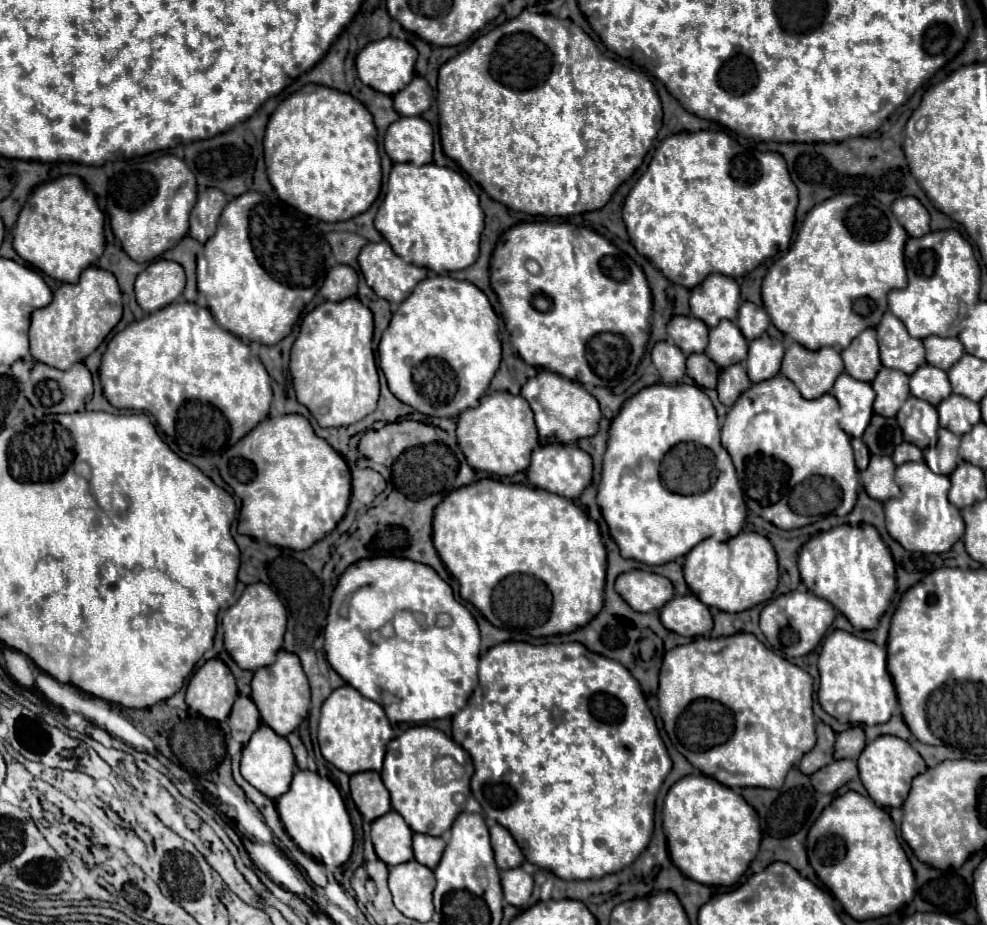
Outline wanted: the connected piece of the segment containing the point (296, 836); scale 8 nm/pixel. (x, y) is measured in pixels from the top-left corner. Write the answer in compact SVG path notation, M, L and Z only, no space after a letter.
M296 770L288 792L276 798L276 810L286 832L302 848L302 852L314 856L322 864L332 866L340 866L350 858L354 828L338 788L328 778L322 778L310 770Z

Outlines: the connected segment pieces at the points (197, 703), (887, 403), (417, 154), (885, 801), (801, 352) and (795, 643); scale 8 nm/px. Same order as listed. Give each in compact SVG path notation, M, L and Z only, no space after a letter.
M218 658L204 662L186 688L186 704L210 720L224 720L236 696L236 680L230 668Z
M882 368L878 376L872 380L872 388L876 392L874 412L880 416L896 416L904 400L910 396L908 376L894 368Z
M398 118L384 136L384 150L392 162L430 164L432 162L432 126L424 118Z
M878 736L862 750L858 758L858 770L860 770L860 780L868 790L868 796L882 808L894 808L902 806L902 802L910 792L912 778L922 774L926 770L926 764L922 756L906 740L898 736Z
M798 342L790 344L784 354L780 374L790 378L800 394L808 400L832 390L834 380L844 372L840 352L832 346L810 350Z
M792 590L788 594L778 596L776 600L772 600L770 604L766 604L760 612L760 630L764 632L766 640L770 642L770 646L778 652L782 652L786 658L796 658L796 656L804 656L808 652L812 652L822 636L826 634L828 626L834 622L836 612L834 606L812 594L812 592L798 592Z

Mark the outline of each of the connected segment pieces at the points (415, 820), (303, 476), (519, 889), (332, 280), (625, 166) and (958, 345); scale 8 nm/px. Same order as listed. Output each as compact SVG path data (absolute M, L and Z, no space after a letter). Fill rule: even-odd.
M412 726L386 746L382 780L390 792L392 808L414 832L442 836L450 830L454 818L462 812L462 804L454 802L454 794L460 792L464 796L470 796L472 772L474 768L470 756L452 738L432 726ZM460 764L466 768L466 774Z
M300 414L266 418L260 422L240 442L223 452L218 470L224 482L238 496L246 496L238 516L238 532L282 548L306 550L312 546L312 542L322 540L342 520L350 502L352 476L348 464L326 440L314 434L310 422Z
M516 868L516 870L502 870L500 878L504 888L504 902L512 906L522 906L528 902L534 886L530 874L526 874L522 868Z
M338 264L328 272L328 278L324 280L324 286L320 288L320 294L326 300L338 302L338 300L356 296L356 288L358 288L358 276L356 276L354 268Z
M524 10L520 16L500 24L492 32L476 38L464 52L450 58L438 74L438 116L439 133L442 138L444 154L450 156L460 164L460 168L482 186L482 190L496 202L506 204L510 210L526 212L532 216L546 218L568 217L574 214L582 214L588 210L602 208L610 196L616 192L616 188L626 182L644 162L644 156L648 154L660 126L662 126L662 106L660 98L648 80L644 72L630 70L616 60L610 60L602 56L592 42L592 38L572 20L560 20L552 14L532 14Z
M928 336L924 338L924 348L926 348L926 362L940 370L948 370L964 354L964 346L958 338Z

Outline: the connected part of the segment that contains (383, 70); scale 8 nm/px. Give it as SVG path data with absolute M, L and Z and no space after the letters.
M388 36L388 38L384 38L384 40L370 42L370 44L356 56L356 72L358 72L358 78L360 78L366 86L370 86L370 88L374 88L374 90L378 90L378 92L382 92L382 94L392 96L392 94L400 92L400 90L412 80L416 56L418 56L418 52L416 52L416 48L414 48L410 42Z

